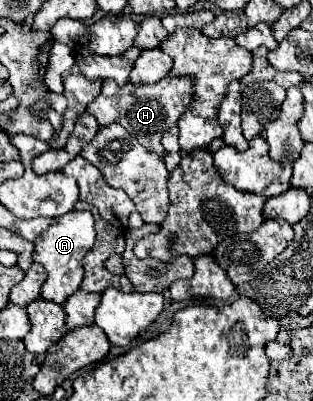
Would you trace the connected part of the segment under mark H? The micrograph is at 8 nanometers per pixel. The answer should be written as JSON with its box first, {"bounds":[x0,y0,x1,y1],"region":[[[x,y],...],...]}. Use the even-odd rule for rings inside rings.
{"bounds":[87,75,191,155],"region":[[[167,75],[165,79],[157,81],[157,83],[141,83],[141,85],[133,85],[133,83],[125,83],[123,87],[119,87],[115,81],[105,79],[101,93],[97,95],[95,101],[89,103],[87,111],[91,115],[97,117],[99,125],[109,125],[109,123],[119,123],[123,125],[133,137],[137,137],[137,141],[143,147],[149,147],[149,151],[157,151],[159,155],[165,155],[163,147],[161,147],[161,135],[177,123],[177,119],[183,115],[183,111],[187,111],[189,103],[191,103],[191,95],[189,93],[189,83],[191,79],[177,79]]]}

